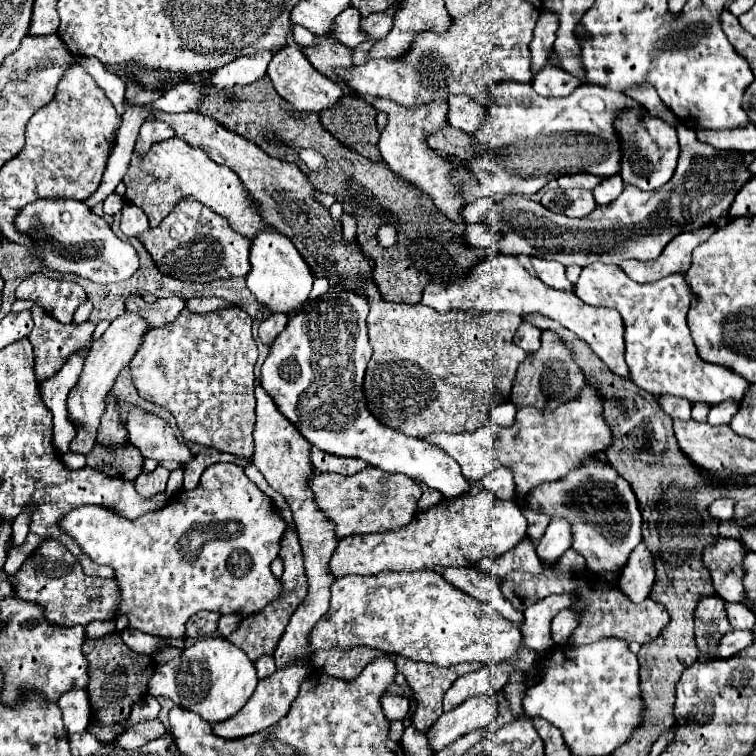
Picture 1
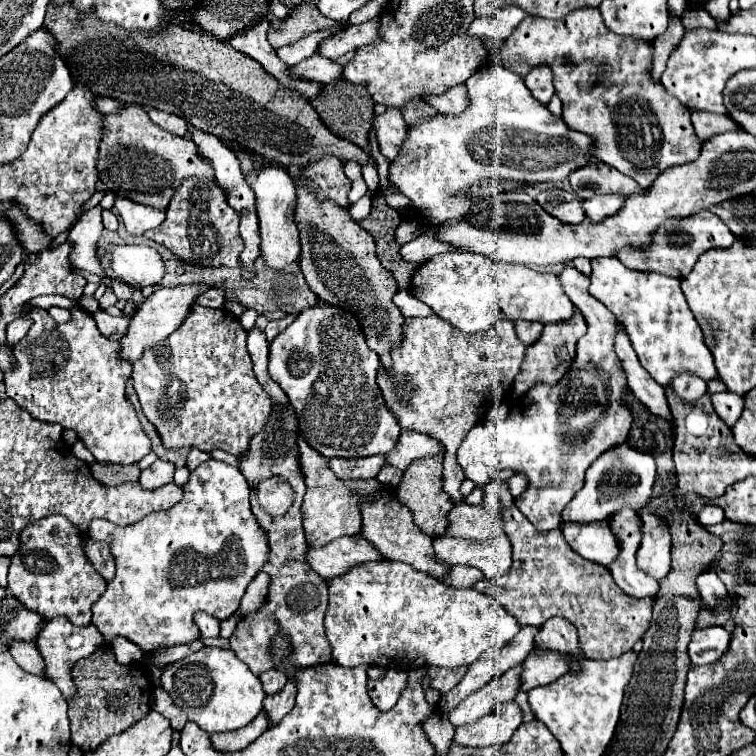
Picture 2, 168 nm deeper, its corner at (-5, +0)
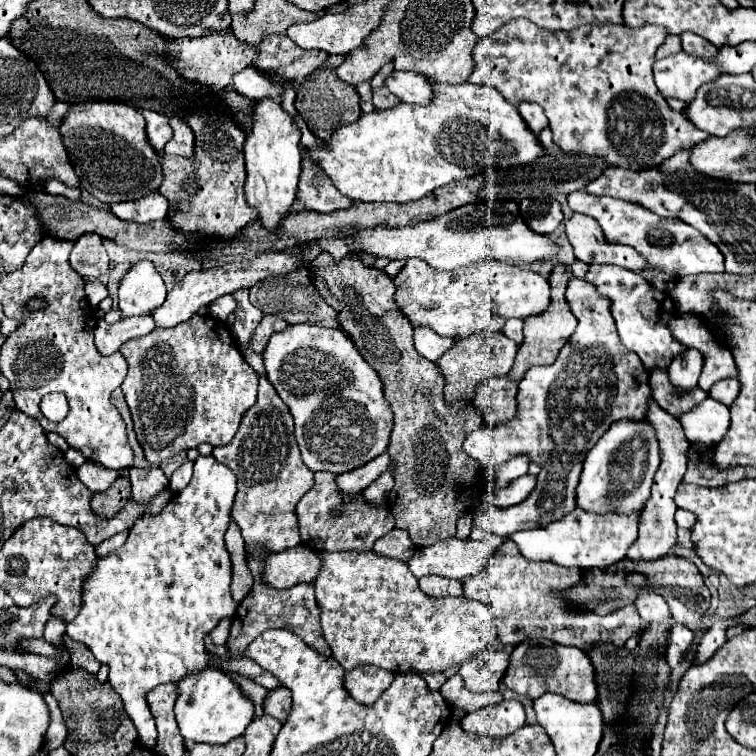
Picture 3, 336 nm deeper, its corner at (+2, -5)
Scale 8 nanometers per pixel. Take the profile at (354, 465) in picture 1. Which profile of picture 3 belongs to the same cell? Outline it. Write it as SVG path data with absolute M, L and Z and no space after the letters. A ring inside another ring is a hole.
M388 452L380 454L378 458L366 462L366 464L360 466L360 468L354 468L354 470L350 470L350 472L338 474L338 476L336 476L336 484L338 484L338 488L340 488L344 494L348 494L348 496L360 494L364 488L368 488L368 484L372 484L372 480L376 480L376 478L386 470L386 464L390 464Z

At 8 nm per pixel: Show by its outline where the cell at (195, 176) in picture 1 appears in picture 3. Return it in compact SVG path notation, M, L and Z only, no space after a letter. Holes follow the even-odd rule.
M118 102L76 104L64 116L60 132L76 176L80 178L80 186L100 202L128 202L158 192L164 176L160 154L152 148L144 118L134 106Z

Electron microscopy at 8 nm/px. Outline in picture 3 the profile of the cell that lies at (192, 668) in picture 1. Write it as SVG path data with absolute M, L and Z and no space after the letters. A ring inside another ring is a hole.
M204 668L200 672L186 674L178 686L176 698L176 720L186 742L208 742L208 744L226 744L228 740L244 734L246 726L254 718L254 704L246 698L240 686L218 668Z

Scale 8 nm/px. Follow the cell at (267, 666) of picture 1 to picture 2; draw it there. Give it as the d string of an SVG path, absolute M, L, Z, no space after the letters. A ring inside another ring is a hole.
M269 669L265 673L259 675L261 683L263 683L263 689L267 695L275 695L277 691L281 691L281 687L285 687L287 683L287 677L281 673L281 671L275 671L275 669Z

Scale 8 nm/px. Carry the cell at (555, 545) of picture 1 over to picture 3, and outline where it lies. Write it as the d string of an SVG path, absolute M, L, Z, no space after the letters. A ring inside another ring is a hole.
M618 420L586 454L580 484L576 486L576 508L592 514L634 514L650 498L654 474L660 464L660 448L648 422Z

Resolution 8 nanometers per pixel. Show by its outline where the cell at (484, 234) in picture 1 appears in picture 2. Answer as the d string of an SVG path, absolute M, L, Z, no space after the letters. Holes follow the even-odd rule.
M431 227L431 229L429 229L427 233L423 233L421 237L409 241L407 245L403 245L403 247L399 249L401 259L405 259L405 261L409 261L409 263L423 263L423 261L427 261L427 259L431 259L431 257L435 257L435 255L439 255L439 253L453 251L451 245L437 241L437 239L433 237L433 233L435 233L435 229Z

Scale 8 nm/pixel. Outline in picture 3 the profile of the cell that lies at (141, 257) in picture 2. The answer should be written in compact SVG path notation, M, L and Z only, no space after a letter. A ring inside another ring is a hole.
M140 260L132 264L120 278L118 306L122 318L150 314L166 300L166 286L150 260Z

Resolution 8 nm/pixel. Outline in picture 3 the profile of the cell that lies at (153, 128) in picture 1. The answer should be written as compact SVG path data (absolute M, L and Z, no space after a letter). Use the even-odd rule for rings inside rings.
M142 110L142 116L146 120L146 134L148 134L150 144L154 146L154 150L162 152L166 142L172 136L172 128L168 124L168 118L164 114L158 114L152 110Z

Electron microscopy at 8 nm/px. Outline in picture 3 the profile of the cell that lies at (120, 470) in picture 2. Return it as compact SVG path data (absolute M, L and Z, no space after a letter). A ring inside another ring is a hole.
M116 478L114 484L106 492L96 492L92 496L92 510L100 516L112 516L126 504L130 498L130 480L128 478Z

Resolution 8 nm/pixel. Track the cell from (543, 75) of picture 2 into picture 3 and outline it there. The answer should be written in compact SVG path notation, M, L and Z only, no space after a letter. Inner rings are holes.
M522 100L522 102L518 104L518 112L520 112L520 116L526 120L528 128L530 128L534 134L538 134L542 128L548 126L546 114L544 114L542 106L538 106L538 104L532 104L532 102L528 102L528 100Z

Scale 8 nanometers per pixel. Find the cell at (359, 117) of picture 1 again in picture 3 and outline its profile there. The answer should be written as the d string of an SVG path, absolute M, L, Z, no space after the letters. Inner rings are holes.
M324 68L324 70L312 72L310 76L306 76L306 80L302 80L296 88L294 106L300 112L300 116L304 118L304 122L308 124L310 132L322 142L328 142L332 132L336 128L340 128L342 124L352 124L362 116L358 92L350 84L338 80L338 76L334 76L332 68Z

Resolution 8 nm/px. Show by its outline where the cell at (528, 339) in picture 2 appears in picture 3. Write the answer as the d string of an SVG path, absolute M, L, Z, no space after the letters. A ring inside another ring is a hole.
M514 318L514 320L508 320L508 322L504 324L502 332L504 332L510 340L514 340L516 344L520 344L520 342L522 342L522 326L524 326L524 322Z

